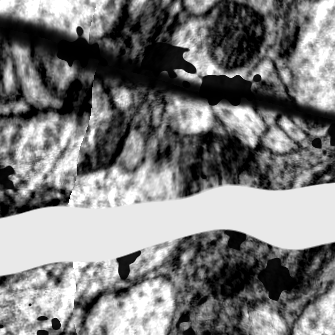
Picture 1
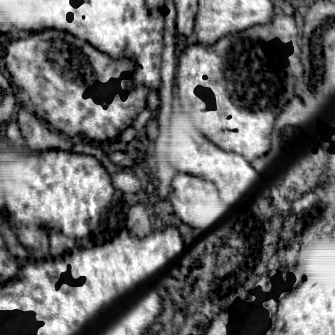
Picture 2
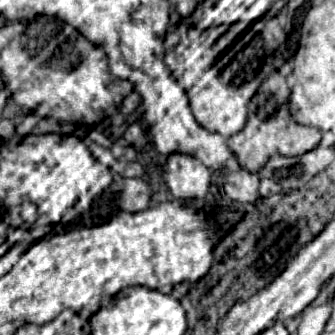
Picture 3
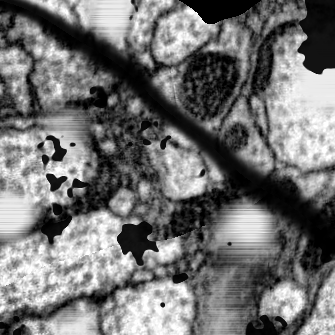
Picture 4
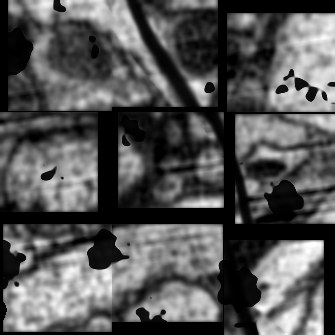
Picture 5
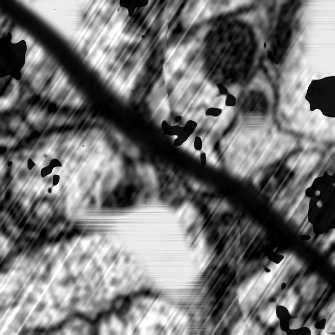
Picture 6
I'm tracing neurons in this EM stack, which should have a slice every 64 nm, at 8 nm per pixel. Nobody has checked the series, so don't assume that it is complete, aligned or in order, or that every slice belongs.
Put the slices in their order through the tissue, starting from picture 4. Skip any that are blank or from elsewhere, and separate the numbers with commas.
4, 1, 2, 6, 3, 5

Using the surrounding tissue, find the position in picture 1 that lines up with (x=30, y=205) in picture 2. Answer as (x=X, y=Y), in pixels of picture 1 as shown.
(x=24, y=167)

